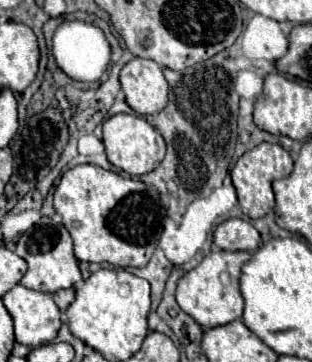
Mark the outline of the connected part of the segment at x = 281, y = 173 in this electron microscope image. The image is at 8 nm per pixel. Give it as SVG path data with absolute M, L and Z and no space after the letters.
M262 142L256 148L252 148L250 152L246 152L244 156L240 156L240 160L232 168L230 176L232 176L232 182L234 182L234 188L236 188L236 194L238 194L238 204L240 204L242 212L246 216L250 216L252 220L266 216L274 208L272 182L278 180L278 178L290 176L290 172L292 172L292 158L280 144Z

